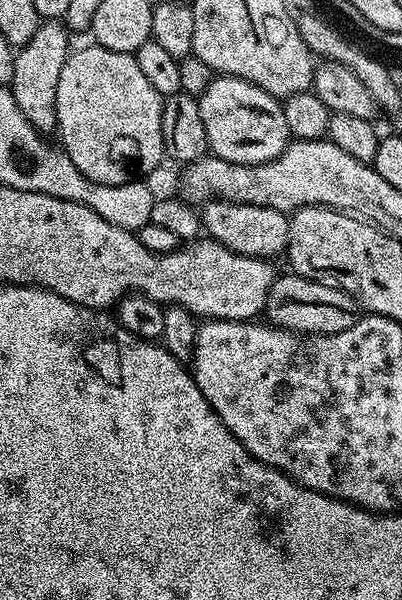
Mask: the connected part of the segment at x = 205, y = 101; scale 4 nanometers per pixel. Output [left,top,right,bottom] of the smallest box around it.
[198,75,289,167]

